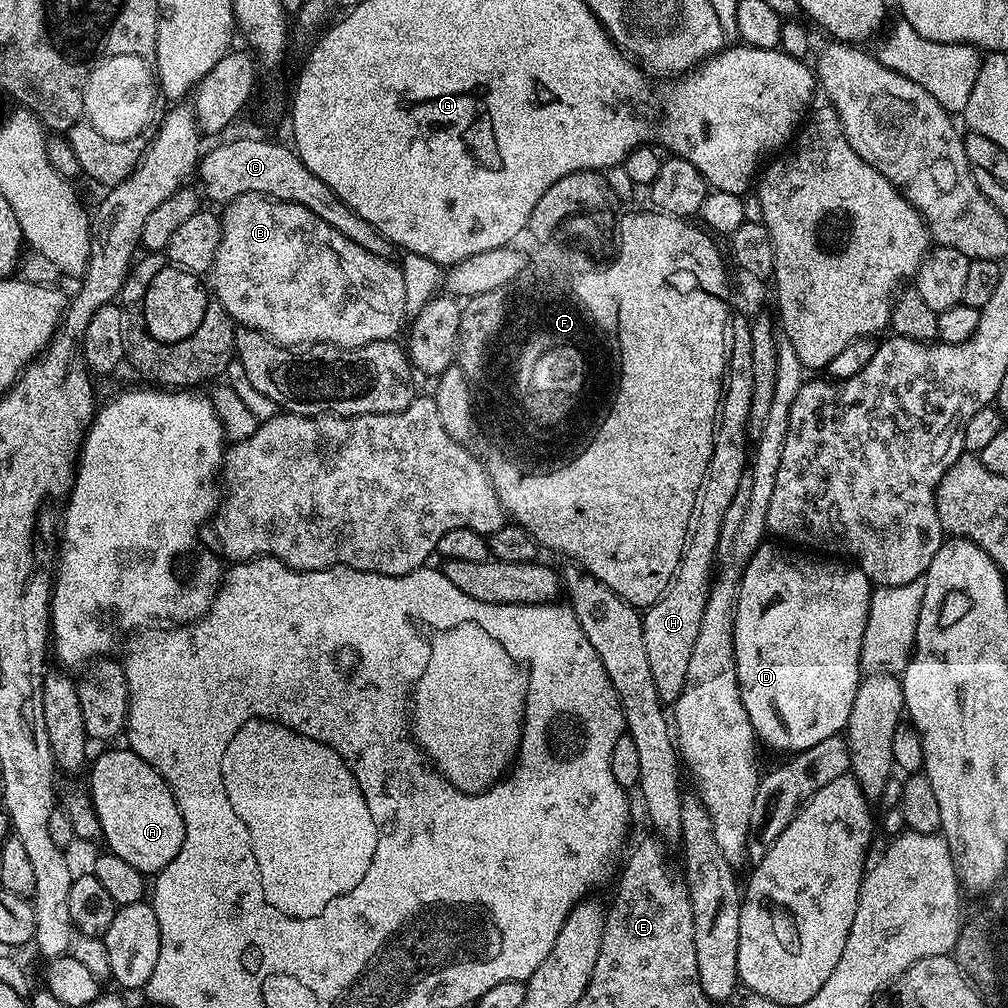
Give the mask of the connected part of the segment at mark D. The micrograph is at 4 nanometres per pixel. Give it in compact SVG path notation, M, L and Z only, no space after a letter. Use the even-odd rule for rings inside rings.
M761 544L740 574L734 618L736 673L742 706L746 706L746 714L750 714L757 741L776 752L795 754L814 746L814 742L822 742L822 738L839 736L847 729L850 706L854 706L862 679L862 634L866 634L874 585L866 573L851 562L805 554L776 544Z

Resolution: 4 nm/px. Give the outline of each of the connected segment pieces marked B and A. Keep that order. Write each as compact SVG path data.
M252 192L245 196L239 196L233 200L227 201L223 205L224 212L220 216L220 241L218 242L218 254L214 254L214 262L210 269L210 277L212 276L212 284L210 280L210 288L214 293L215 299L220 302L224 307L230 318L235 321L240 328L253 328L256 332L262 333L264 336L269 336L272 340L276 341L281 346L311 346L314 344L337 344L339 348L361 348L366 346L370 342L375 340L391 340L399 337L400 327L405 327L406 320L404 322L404 316L406 317L406 309L408 303L406 302L406 286L404 285L404 279L400 273L399 267L395 263L391 264L391 259L383 256L375 256L370 254L370 250L362 250L362 246L358 246L354 242L350 242L350 238L346 238L346 234L338 234L338 230L334 230L334 226L326 226L326 222L322 222L322 218L318 218L318 214L314 214L310 210L306 210L306 206L298 206L297 204L291 204L285 200L273 200L267 196L256 196Z
M127 746L102 753L91 766L87 791L100 823L100 836L108 843L107 851L145 874L158 873L174 862L178 850L182 850L184 823L162 774Z

